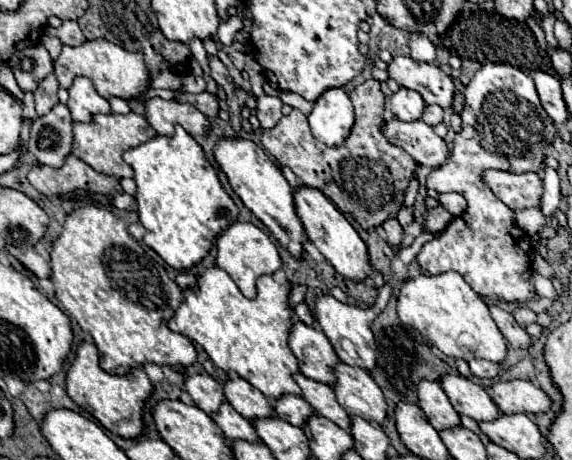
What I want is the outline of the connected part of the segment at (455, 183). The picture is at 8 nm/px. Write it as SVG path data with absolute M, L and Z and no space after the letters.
M484 64L470 84L464 90L464 110L462 110L462 130L454 138L452 154L448 162L426 178L426 188L434 188L436 192L458 192L466 198L468 206L464 214L456 216L454 220L448 222L448 226L434 236L430 242L422 246L418 252L416 260L422 270L426 270L432 276L444 274L448 270L454 270L464 276L464 280L482 296L488 300L502 300L502 302L514 302L514 304L526 304L530 300L538 300L540 296L534 290L534 284L530 280L532 276L532 240L530 236L516 226L516 214L510 210L506 204L502 204L492 190L486 186L482 180L482 174L490 168L494 170L504 170L504 172L514 172L514 174L524 174L524 172L536 172L542 168L546 150L552 146L556 138L556 126L552 118L546 114L542 108L534 80L526 76L520 68L510 66L510 64Z

